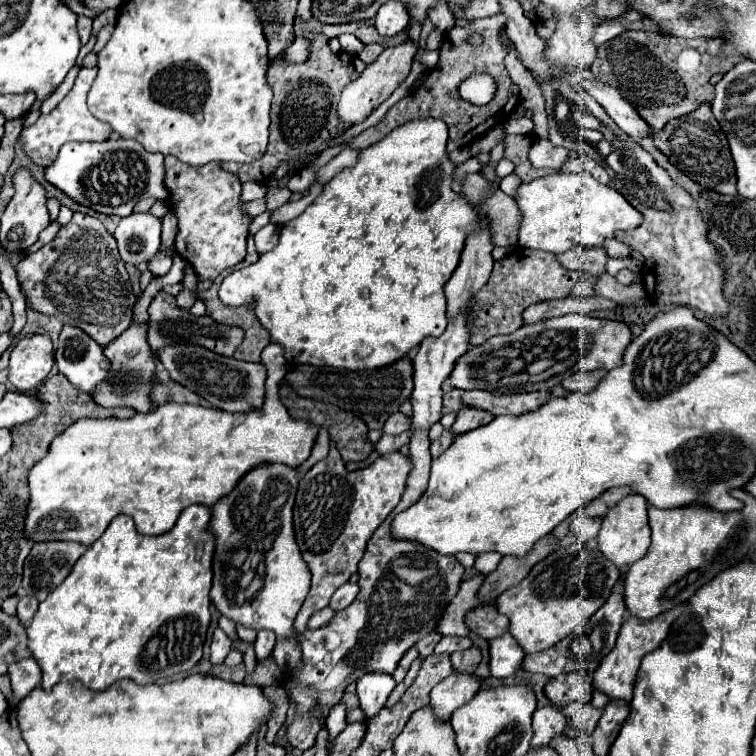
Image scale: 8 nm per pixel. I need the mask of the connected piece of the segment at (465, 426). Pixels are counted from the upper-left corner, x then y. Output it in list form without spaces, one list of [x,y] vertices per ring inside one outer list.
[[[462,406],[460,412],[458,412],[458,418],[454,422],[454,426],[450,430],[454,430],[456,434],[462,434],[462,432],[468,432],[468,430],[474,430],[478,426],[484,426],[492,420],[490,412],[484,412],[480,408],[468,408],[468,406]]]

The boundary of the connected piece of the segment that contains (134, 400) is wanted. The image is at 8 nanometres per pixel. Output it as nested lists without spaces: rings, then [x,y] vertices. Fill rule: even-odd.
[[[130,326],[128,330],[124,330],[116,340],[112,340],[112,344],[108,344],[106,348],[106,356],[110,358],[110,362],[114,364],[114,374],[112,380],[102,384],[96,394],[94,400],[100,406],[106,408],[116,408],[116,406],[132,406],[138,412],[148,412],[152,408],[148,392],[150,392],[150,378],[154,368],[152,362],[152,350],[146,342],[146,326]]]

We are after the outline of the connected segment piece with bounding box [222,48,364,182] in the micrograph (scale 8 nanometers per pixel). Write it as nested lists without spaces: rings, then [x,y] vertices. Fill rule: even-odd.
[[[330,48],[314,52],[304,64],[274,62],[266,74],[266,82],[274,90],[268,150],[256,162],[250,164],[224,162],[222,168],[234,172],[242,182],[248,180],[260,182],[272,176],[274,168],[280,164],[280,158],[284,162],[284,160],[304,158],[314,152],[322,152],[328,146],[328,142],[344,130],[344,126],[336,116],[336,102],[342,88],[360,76],[360,70],[364,70],[364,64],[356,54],[348,54],[348,52],[334,54]],[[282,88],[284,88],[284,98],[282,98]],[[280,118],[282,118],[282,136],[280,136]]]

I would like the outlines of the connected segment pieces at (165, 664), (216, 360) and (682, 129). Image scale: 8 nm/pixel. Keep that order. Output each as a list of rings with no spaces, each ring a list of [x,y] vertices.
[[[192,504],[192,506],[188,506],[180,512],[172,530],[168,530],[164,534],[158,534],[158,536],[140,534],[136,530],[136,526],[132,524],[132,518],[126,516],[126,514],[120,514],[110,522],[110,526],[102,534],[102,538],[98,538],[80,556],[80,560],[74,564],[68,578],[60,586],[56,586],[44,602],[40,602],[40,608],[38,608],[36,616],[32,618],[32,622],[28,626],[28,646],[32,650],[32,656],[38,660],[40,668],[42,668],[42,688],[44,690],[50,690],[56,682],[62,682],[62,680],[76,680],[84,688],[96,690],[96,692],[110,688],[112,684],[116,684],[122,678],[132,678],[138,684],[152,684],[158,678],[174,676],[174,674],[186,672],[192,666],[196,666],[196,662],[202,658],[202,646],[204,646],[204,640],[206,640],[206,630],[208,630],[208,624],[210,624],[210,606],[212,606],[210,588],[212,588],[212,556],[214,556],[214,550],[216,550],[216,538],[210,532],[210,520],[212,520],[212,510],[208,506]]]
[[[192,344],[162,348],[158,352],[158,358],[170,372],[172,380],[188,386],[192,392],[206,398],[218,410],[250,412],[250,410],[260,410],[264,404],[266,368],[262,364],[242,362],[236,358],[224,358],[202,346],[192,346]]]
[[[704,102],[698,110],[670,120],[660,132],[656,132],[654,144],[664,152],[670,162],[680,168],[686,176],[690,176],[694,182],[702,184],[708,190],[736,196],[736,166],[732,164],[732,152],[728,148],[728,140],[718,124],[718,120],[712,114],[712,104]]]

